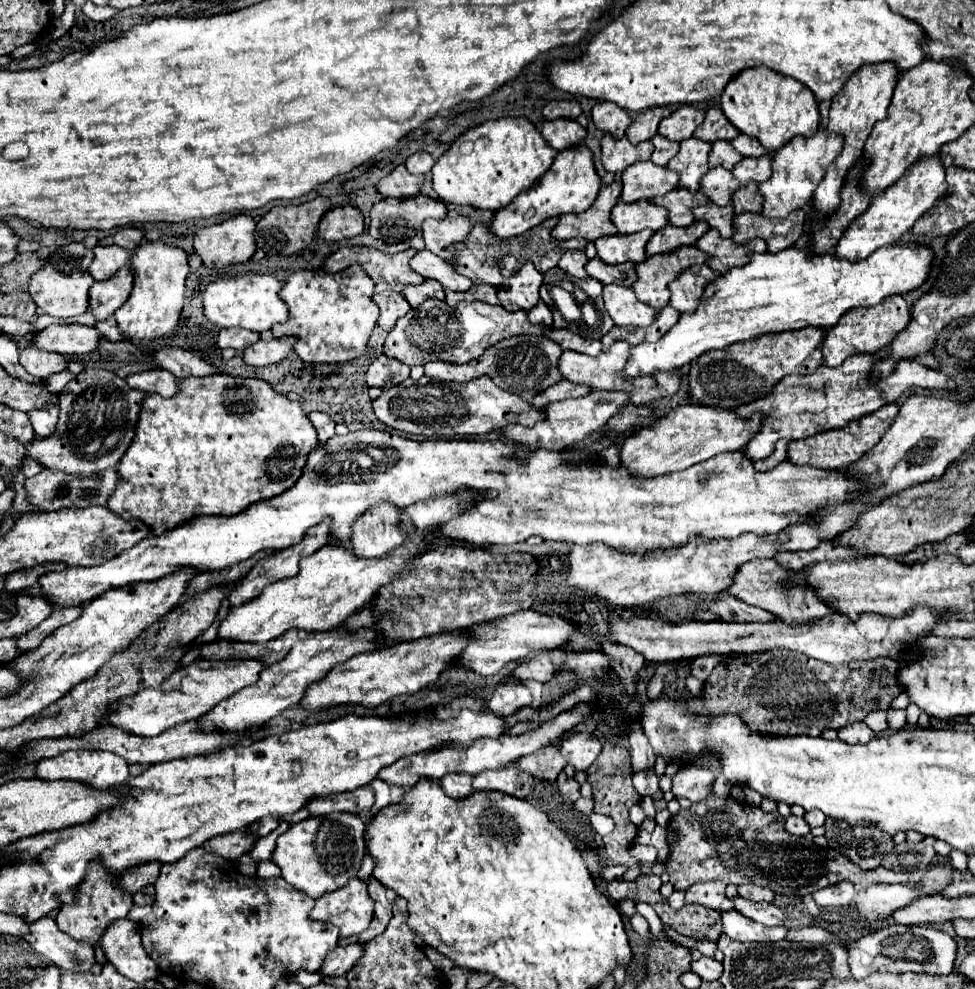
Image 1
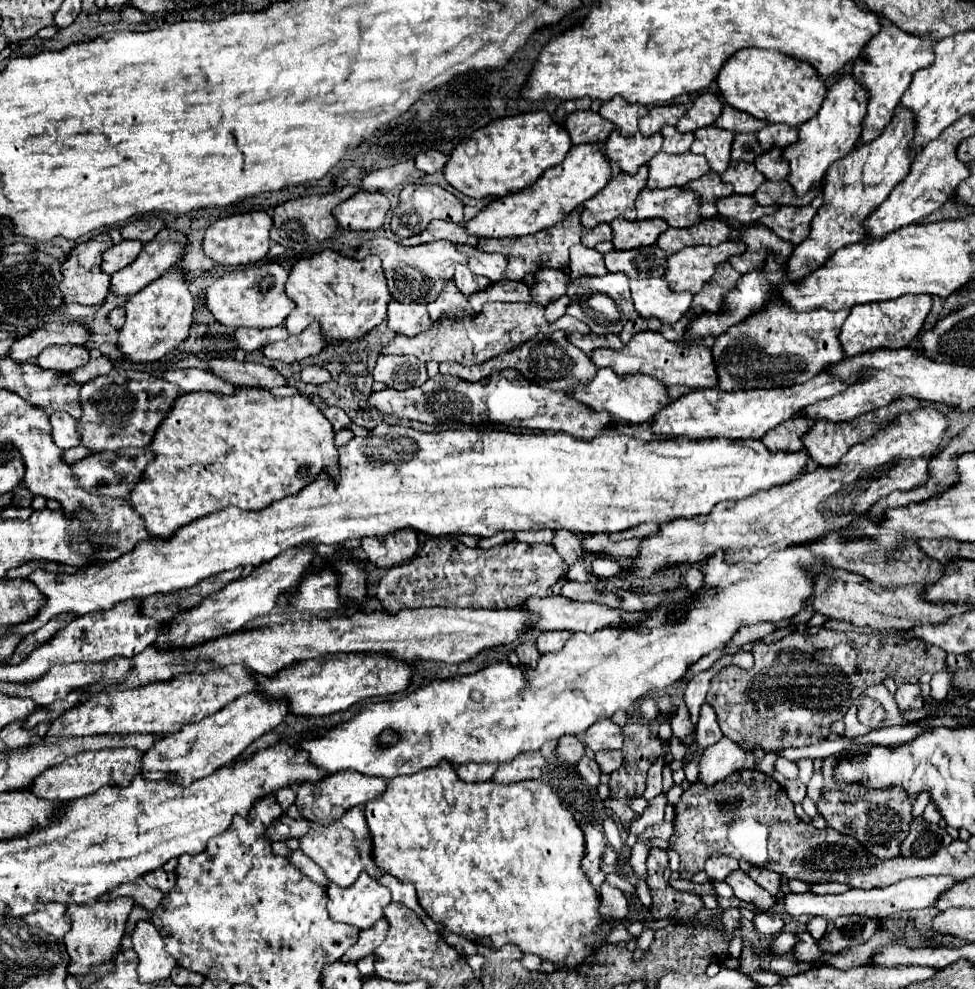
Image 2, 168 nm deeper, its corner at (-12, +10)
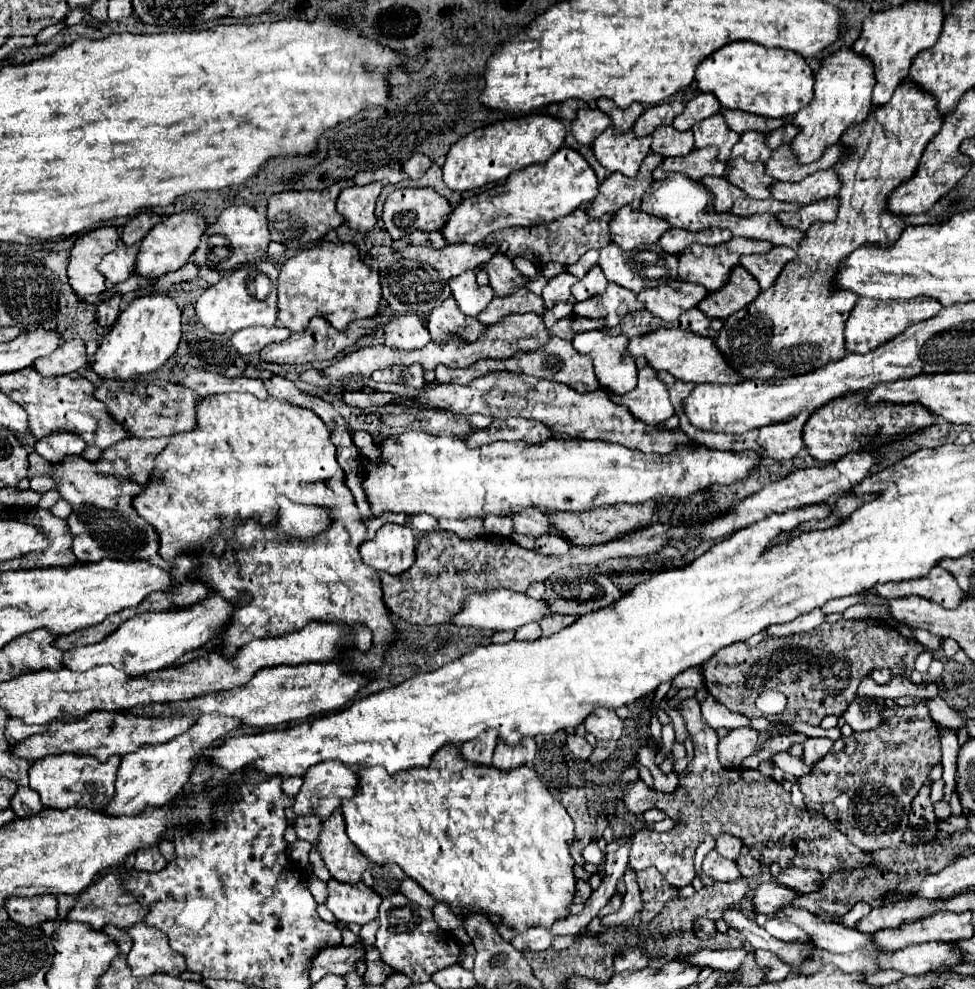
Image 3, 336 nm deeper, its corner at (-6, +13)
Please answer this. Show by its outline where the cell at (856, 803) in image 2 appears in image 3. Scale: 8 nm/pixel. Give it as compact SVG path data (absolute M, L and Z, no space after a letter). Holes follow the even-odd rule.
M894 706L882 712L882 724L878 728L854 732L850 738L838 738L832 750L800 778L800 790L806 808L822 810L852 844L864 852L874 852L902 842L910 802L940 758L938 730L926 706Z

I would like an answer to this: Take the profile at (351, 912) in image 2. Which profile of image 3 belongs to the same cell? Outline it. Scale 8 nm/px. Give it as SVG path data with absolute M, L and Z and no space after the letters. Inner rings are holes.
M338 880L328 882L328 910L336 916L336 920L346 924L368 924L378 918L378 906L382 898L364 882L344 884Z

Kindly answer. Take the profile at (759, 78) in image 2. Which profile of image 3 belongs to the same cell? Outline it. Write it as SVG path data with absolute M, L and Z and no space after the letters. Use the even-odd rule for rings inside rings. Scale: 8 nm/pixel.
M732 42L700 62L696 72L696 86L700 92L714 94L720 100L722 108L744 110L764 118L784 118L784 116L794 116L802 106L812 102L814 72L800 54L794 54L790 50L766 48L766 46L758 46L756 42Z

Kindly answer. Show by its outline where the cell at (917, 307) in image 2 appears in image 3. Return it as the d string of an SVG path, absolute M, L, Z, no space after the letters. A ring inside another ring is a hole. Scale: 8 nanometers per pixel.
M860 298L846 322L846 348L850 352L868 354L870 350L882 346L884 342L896 338L902 334L908 326L928 320L936 316L942 310L942 304L938 304L934 298L910 298L910 302L886 302L886 300L872 300L872 298Z

